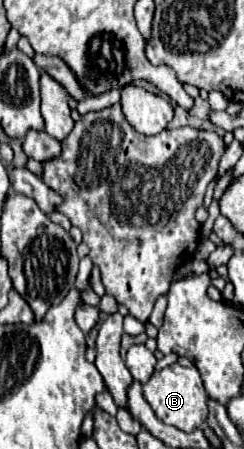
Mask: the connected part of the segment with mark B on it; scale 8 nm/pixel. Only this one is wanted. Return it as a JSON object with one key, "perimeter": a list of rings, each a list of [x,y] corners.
{"perimeter":[[[172,364],[160,372],[154,372],[152,378],[144,384],[144,398],[152,406],[154,414],[170,426],[176,426],[182,432],[192,432],[206,422],[208,416],[208,394],[204,390],[204,382],[200,372],[192,368],[184,368],[180,364]]]}

